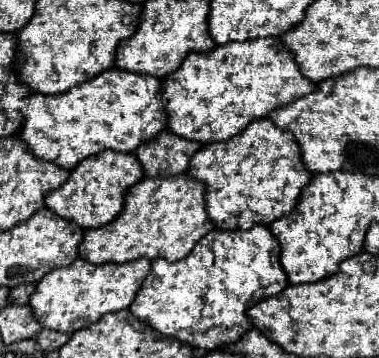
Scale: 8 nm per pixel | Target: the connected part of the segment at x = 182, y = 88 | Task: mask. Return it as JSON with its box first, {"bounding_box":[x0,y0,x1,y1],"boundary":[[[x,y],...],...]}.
{"bounding_box":[163,37,317,145],"boundary":[[[279,37],[267,39],[251,39],[243,43],[225,43],[217,45],[209,53],[191,53],[185,57],[181,67],[163,79],[163,107],[169,115],[169,131],[181,135],[191,141],[199,141],[203,145],[213,141],[227,141],[233,135],[241,133],[251,121],[269,117],[271,111],[285,107],[299,97],[317,89],[313,81],[309,81],[297,67],[293,53],[279,43]]]}

